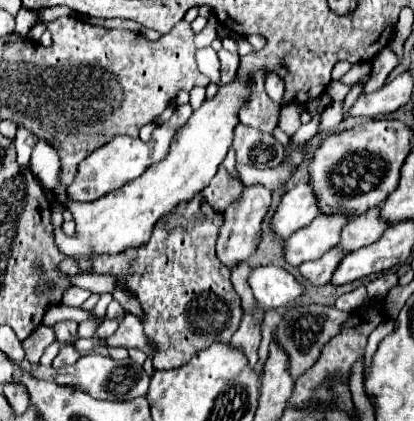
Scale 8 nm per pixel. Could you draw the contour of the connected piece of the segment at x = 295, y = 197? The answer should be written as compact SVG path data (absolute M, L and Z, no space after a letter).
M301 180L295 188L283 194L281 204L273 214L271 230L281 238L289 238L295 230L311 224L317 214L317 194L309 180Z

